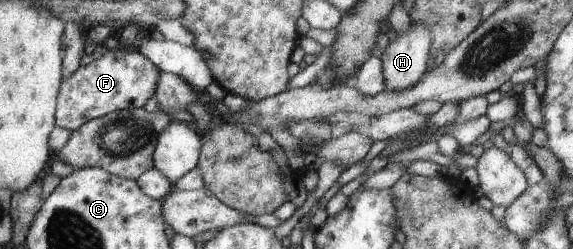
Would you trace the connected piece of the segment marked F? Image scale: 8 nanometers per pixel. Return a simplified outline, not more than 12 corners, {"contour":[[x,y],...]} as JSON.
{"contour":[[139,51],[101,57],[61,81],[54,126],[74,131],[141,108],[160,70]]}

